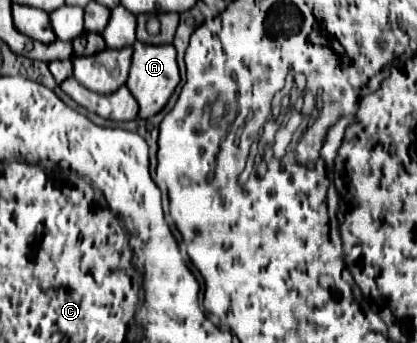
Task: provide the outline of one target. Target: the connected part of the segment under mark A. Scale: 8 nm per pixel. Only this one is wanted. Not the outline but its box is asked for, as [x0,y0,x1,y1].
[127,41,179,119]

